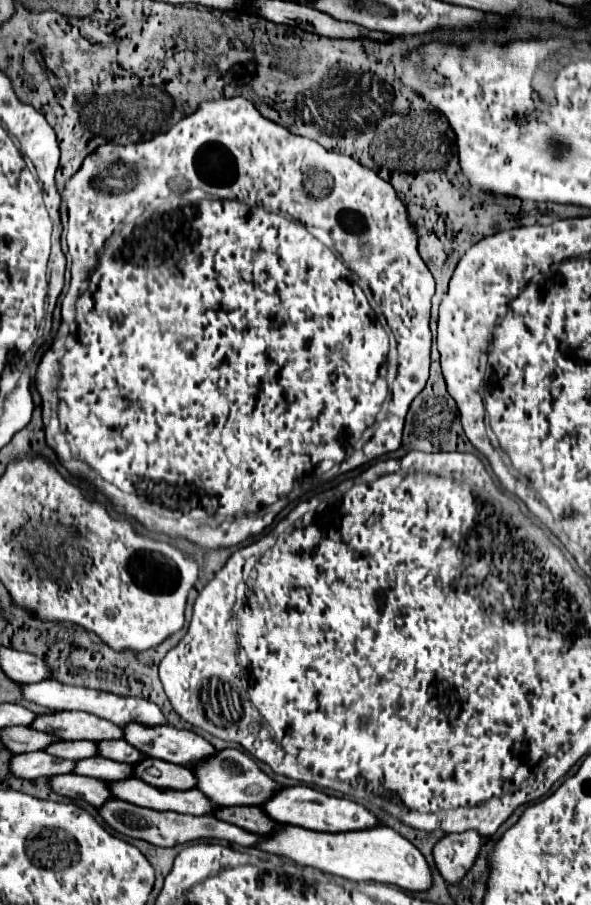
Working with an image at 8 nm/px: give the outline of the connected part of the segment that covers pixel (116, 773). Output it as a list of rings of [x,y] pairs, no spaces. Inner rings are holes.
[[[99,755],[99,757],[89,757],[89,759],[83,759],[83,761],[77,761],[75,773],[113,783],[113,781],[131,779],[133,777],[133,765],[111,761],[111,759]]]

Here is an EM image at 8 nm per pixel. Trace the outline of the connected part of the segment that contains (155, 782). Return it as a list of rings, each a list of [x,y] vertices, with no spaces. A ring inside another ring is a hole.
[[[149,759],[143,761],[143,765],[135,767],[135,777],[141,781],[153,785],[153,787],[163,787],[163,789],[195,789],[197,787],[197,777],[191,769],[183,765],[171,765],[167,761],[159,759]]]

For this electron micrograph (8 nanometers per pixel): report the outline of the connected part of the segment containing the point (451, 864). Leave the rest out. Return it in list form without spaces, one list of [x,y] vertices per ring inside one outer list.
[[[465,831],[443,837],[435,849],[435,863],[441,875],[451,883],[459,885],[467,871],[473,867],[481,851],[481,835],[477,831]]]

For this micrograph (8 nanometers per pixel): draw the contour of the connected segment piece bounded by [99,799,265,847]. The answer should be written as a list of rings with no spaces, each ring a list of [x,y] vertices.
[[[121,799],[109,801],[107,805],[103,805],[103,809],[99,809],[99,813],[105,819],[105,823],[109,827],[113,827],[117,833],[123,833],[123,835],[135,837],[135,839],[143,839],[157,847],[175,847],[175,845],[183,845],[183,843],[195,841],[195,839],[221,839],[221,841],[229,841],[229,843],[235,843],[241,847],[253,847],[265,839],[265,837],[257,837],[255,833],[247,833],[245,829],[239,829],[237,825],[221,821],[213,815],[195,817],[195,815],[181,815],[181,813],[169,813],[169,811],[151,811],[151,809],[121,801]]]

